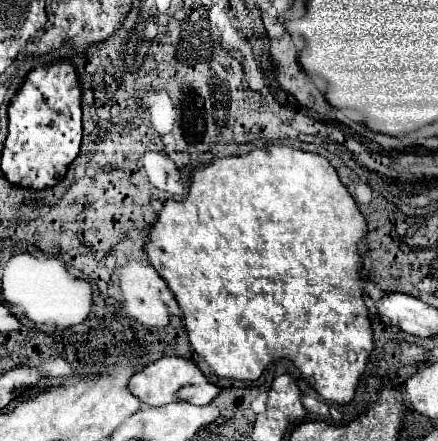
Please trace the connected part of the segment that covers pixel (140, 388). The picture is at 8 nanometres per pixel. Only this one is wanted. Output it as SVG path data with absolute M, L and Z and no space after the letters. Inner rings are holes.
M162 357L162 359L154 361L154 363L142 367L140 371L136 371L136 373L132 375L132 379L128 381L128 389L132 391L132 395L136 395L142 403L154 405L154 407L166 405L166 403L170 403L170 401L176 401L176 399L178 399L178 397L176 397L176 391L178 391L180 387L186 387L186 385L190 385L190 387L194 389L194 395L192 395L192 399L190 399L192 405L208 405L208 403L218 395L218 391L220 391L216 385L212 385L212 383L202 375L202 371L200 371L192 361L182 359L182 357Z

